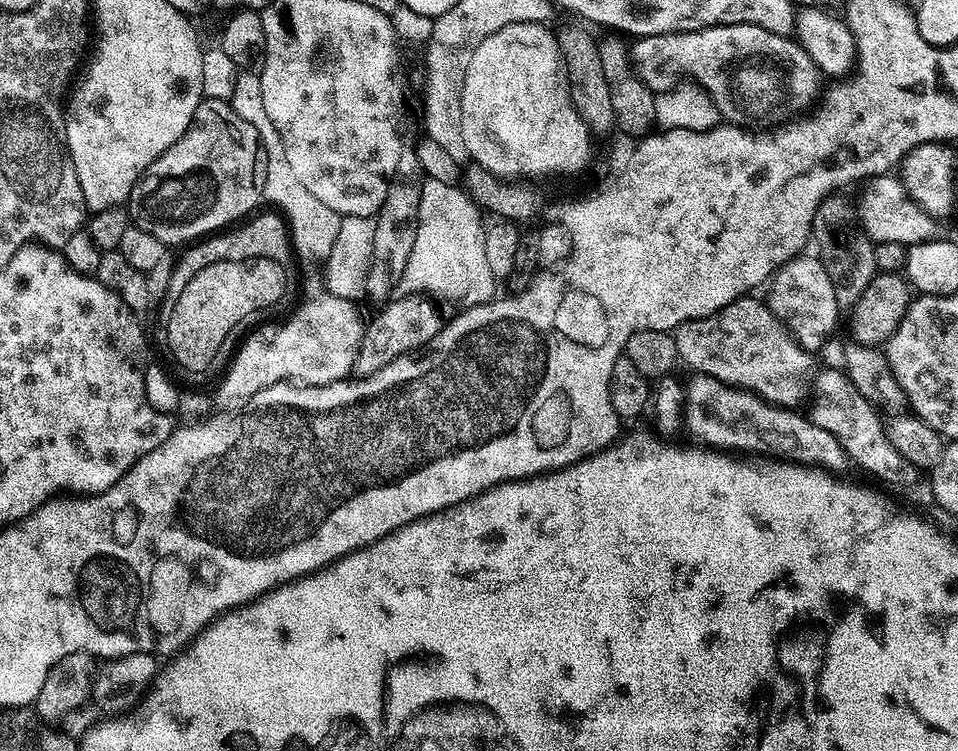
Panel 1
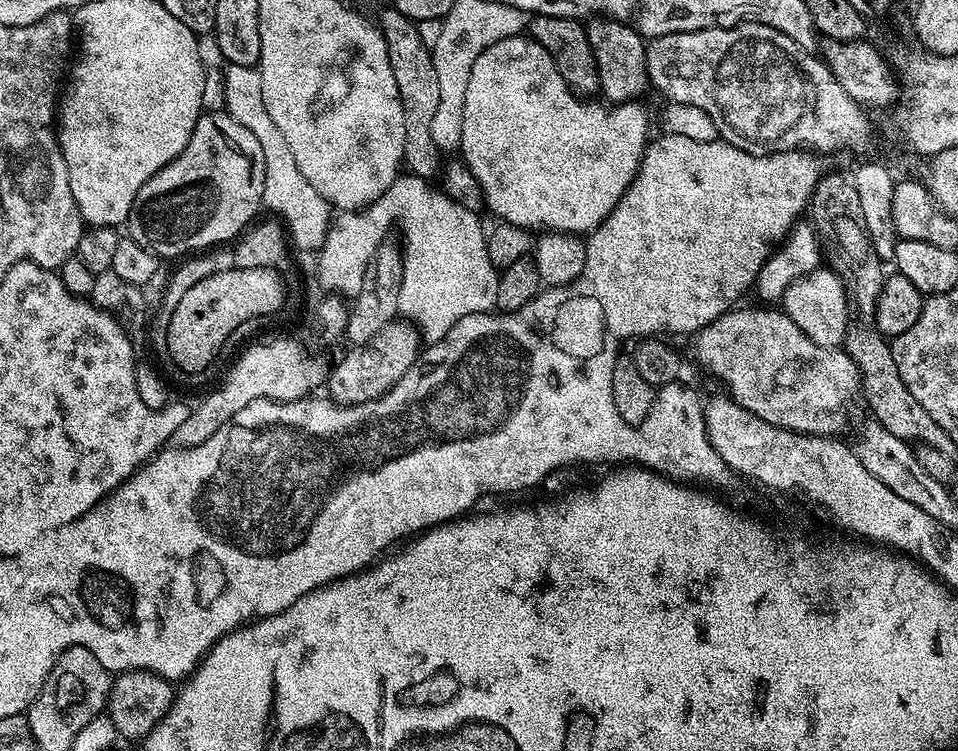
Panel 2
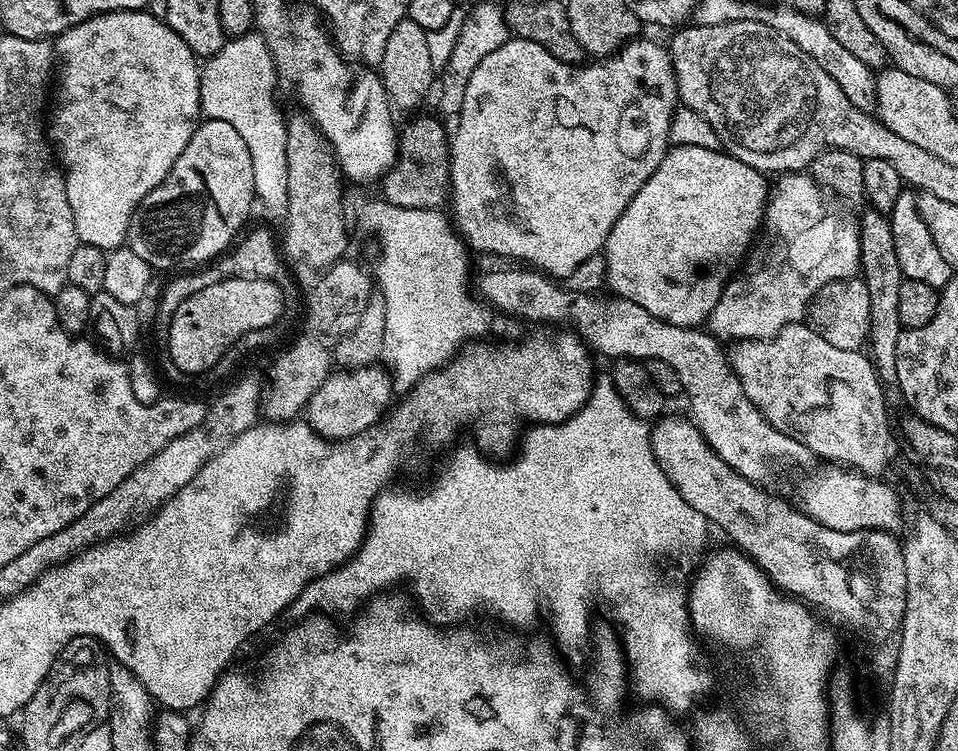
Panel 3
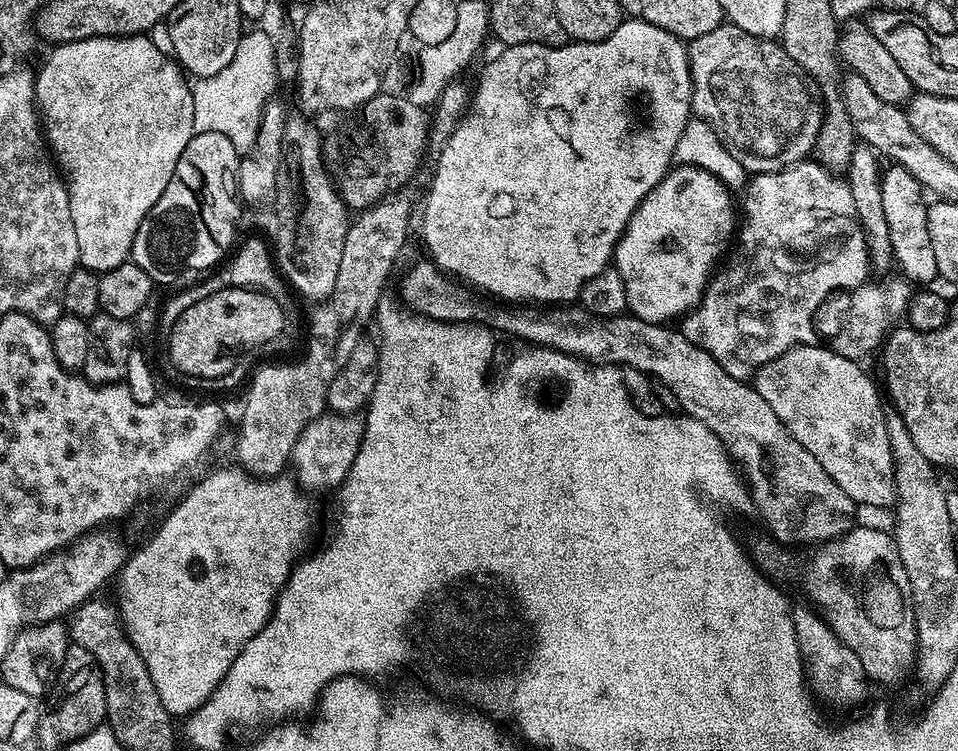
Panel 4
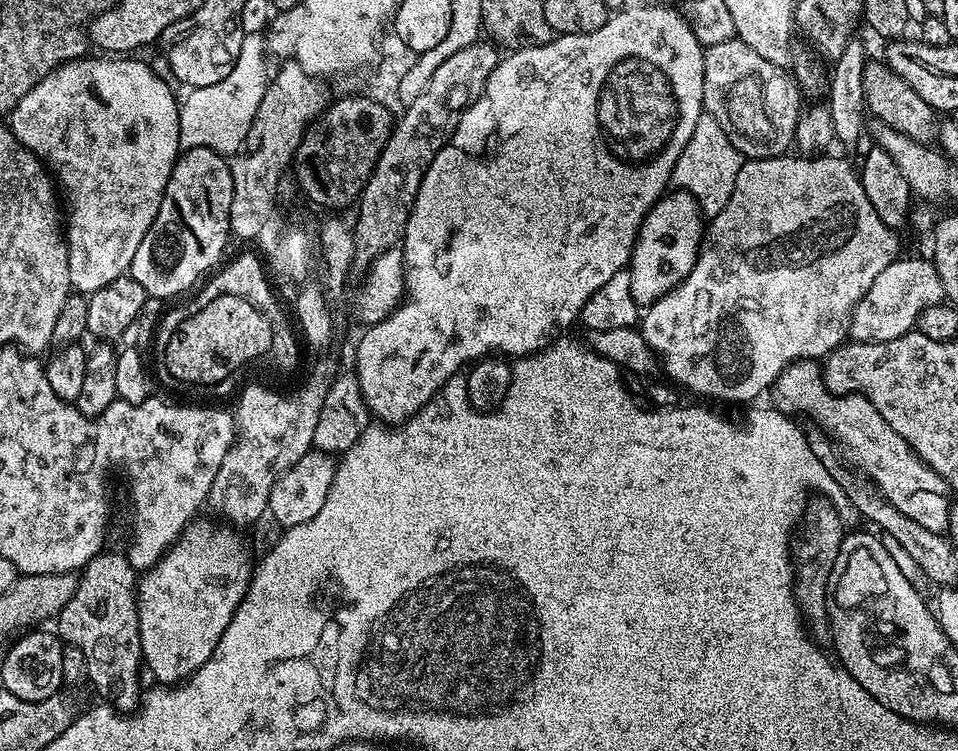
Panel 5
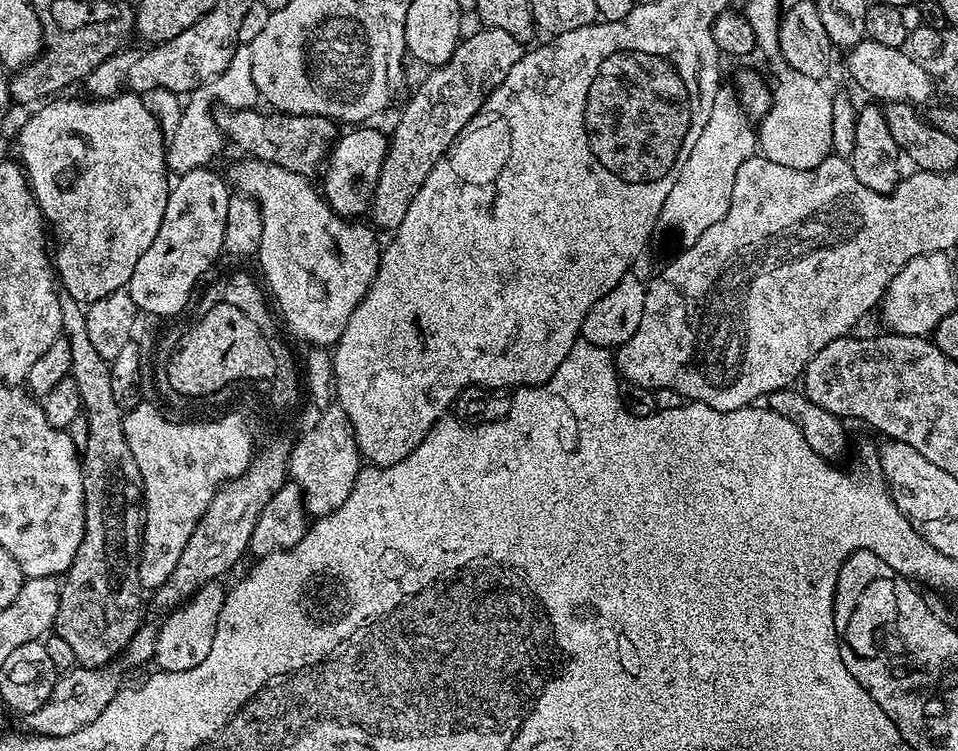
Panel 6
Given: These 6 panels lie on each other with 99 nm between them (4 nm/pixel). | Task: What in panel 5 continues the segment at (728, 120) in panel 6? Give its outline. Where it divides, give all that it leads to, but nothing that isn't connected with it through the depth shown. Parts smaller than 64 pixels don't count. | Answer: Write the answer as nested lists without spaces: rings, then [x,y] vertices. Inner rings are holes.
[[[701,114],[698,126],[694,126],[694,134],[690,134],[690,142],[686,142],[686,150],[682,150],[674,166],[671,187],[695,196],[703,215],[711,218],[724,209],[726,202],[730,202],[734,180],[744,162],[745,157],[732,145],[730,138],[726,138],[726,130],[722,130],[712,116]]]

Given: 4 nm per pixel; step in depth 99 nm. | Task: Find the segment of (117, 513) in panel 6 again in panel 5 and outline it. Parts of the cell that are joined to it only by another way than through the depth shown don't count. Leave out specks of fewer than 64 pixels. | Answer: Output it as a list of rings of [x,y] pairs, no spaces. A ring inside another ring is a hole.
[[[123,551],[100,552],[82,569],[70,602],[60,611],[58,623],[61,641],[79,648],[88,680],[96,687],[99,699],[121,714],[135,712],[142,703],[138,573]]]

